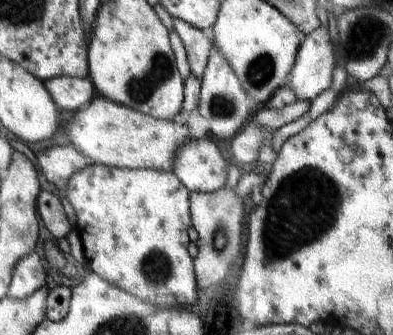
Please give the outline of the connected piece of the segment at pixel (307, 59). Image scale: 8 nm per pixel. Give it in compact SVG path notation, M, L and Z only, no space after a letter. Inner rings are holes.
M319 26L301 39L293 69L288 78L289 86L297 99L313 101L331 87L336 57L326 26Z

